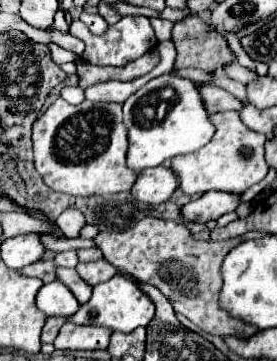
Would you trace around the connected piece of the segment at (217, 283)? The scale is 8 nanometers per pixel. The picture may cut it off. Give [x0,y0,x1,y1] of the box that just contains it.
[95,217,259,337]

